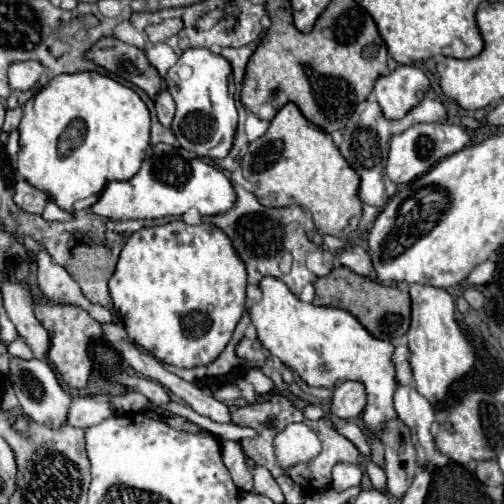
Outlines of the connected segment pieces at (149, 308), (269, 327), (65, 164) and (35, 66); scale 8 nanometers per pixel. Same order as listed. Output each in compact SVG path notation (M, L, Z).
M172 220L164 226L134 232L122 248L108 288L128 336L154 358L178 368L194 368L216 360L218 352L230 342L232 332L246 310L246 268L228 236L212 224L188 226L182 220Z
M264 276L258 288L262 300L248 306L248 316L258 332L258 340L272 356L296 370L310 386L334 388L338 380L360 380L368 394L368 404L362 414L368 432L378 432L388 418L396 416L392 396L398 384L394 380L394 346L390 342L370 336L366 328L342 308L304 304L274 276Z
M78 72L78 74L60 74L56 78L52 78L48 82L46 88L42 88L36 96L34 96L34 104L32 108L24 108L24 118L20 122L20 152L18 152L18 172L20 176L34 188L48 192L48 196L66 212L80 212L86 210L90 206L94 206L98 202L98 196L102 194L102 188L110 182L110 180L130 180L130 176L134 176L142 164L142 160L146 158L146 150L150 146L150 112L146 108L146 104L140 100L140 96L128 88L118 84L112 78L100 76L98 72Z
M28 60L28 62L16 62L10 66L8 70L8 78L10 78L10 88L12 90L30 90L42 76L44 66L40 62Z

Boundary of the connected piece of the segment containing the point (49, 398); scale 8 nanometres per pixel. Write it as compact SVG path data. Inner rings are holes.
M10 356L10 380L12 380L12 388L18 396L20 408L32 420L46 424L50 428L60 428L62 424L66 424L66 414L68 414L68 406L70 406L72 398L62 390L54 370L44 360L38 360L38 358L22 360L18 356Z

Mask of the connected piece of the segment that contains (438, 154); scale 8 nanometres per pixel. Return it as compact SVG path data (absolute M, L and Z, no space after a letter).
M432 122L432 124L414 124L406 132L400 132L398 136L392 138L390 156L388 156L388 162L386 162L386 174L396 184L408 184L414 178L428 172L438 160L462 150L468 144L470 144L470 134L462 126L436 124L436 122Z

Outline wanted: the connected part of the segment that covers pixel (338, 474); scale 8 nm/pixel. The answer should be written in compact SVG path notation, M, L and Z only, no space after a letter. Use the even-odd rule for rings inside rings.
M336 464L332 468L332 488L342 492L352 486L358 486L362 480L362 466L360 464Z

